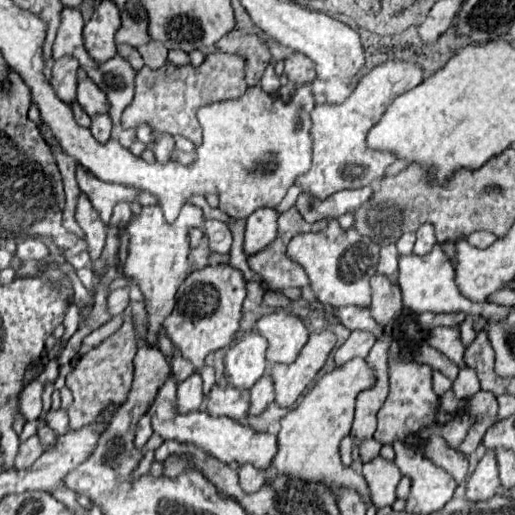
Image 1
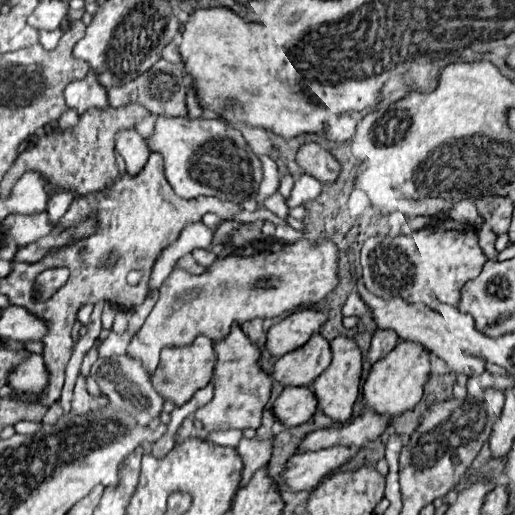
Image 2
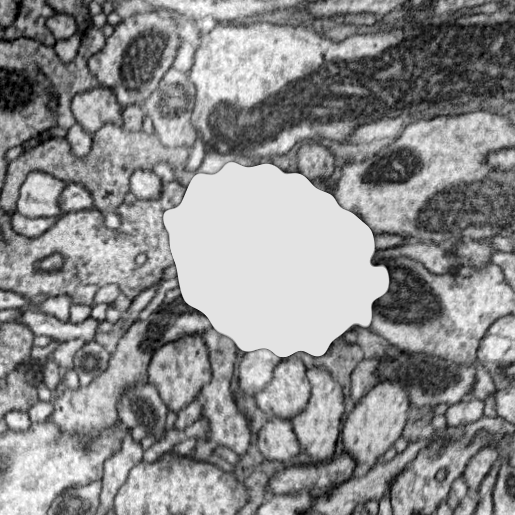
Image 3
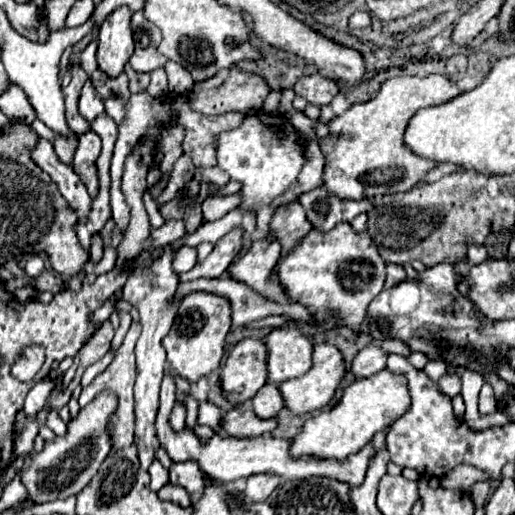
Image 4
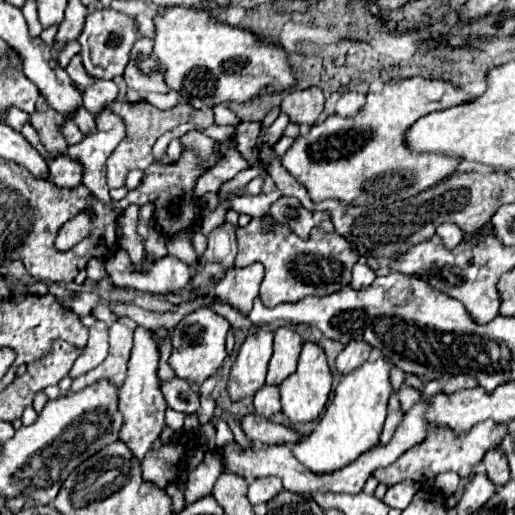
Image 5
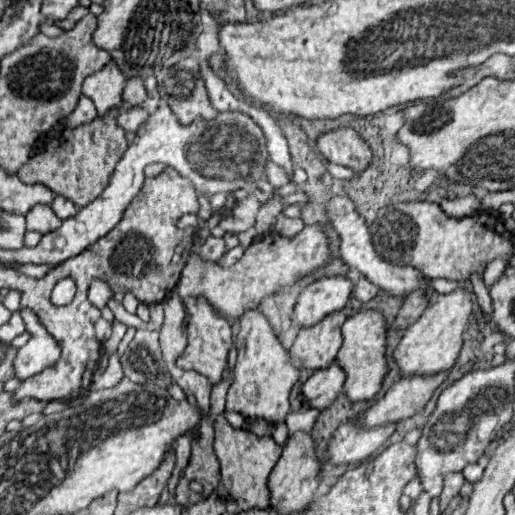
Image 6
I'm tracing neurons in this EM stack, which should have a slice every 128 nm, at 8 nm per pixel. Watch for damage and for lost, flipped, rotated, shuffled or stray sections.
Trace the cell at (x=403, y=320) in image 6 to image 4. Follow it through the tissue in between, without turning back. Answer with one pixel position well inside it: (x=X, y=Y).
(x=372, y=360)

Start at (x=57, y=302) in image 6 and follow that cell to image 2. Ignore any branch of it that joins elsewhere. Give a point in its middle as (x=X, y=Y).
(x=49, y=282)

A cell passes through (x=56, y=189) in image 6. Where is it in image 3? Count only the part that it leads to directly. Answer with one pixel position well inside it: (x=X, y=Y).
(x=105, y=174)

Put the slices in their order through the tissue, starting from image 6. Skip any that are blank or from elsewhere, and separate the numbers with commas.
6, 2, 3, 5, 4, 1

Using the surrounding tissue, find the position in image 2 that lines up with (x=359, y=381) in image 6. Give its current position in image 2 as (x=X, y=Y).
(x=343, y=399)

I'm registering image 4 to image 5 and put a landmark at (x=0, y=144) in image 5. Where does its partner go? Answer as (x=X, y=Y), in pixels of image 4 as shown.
(x=13, y=143)

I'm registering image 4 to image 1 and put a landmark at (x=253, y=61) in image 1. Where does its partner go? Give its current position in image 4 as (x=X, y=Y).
(x=260, y=73)

